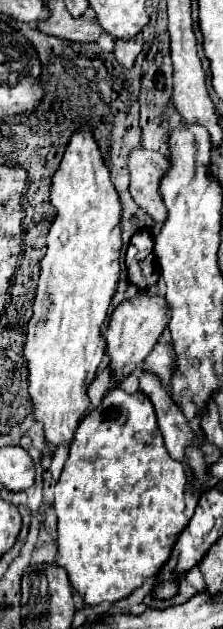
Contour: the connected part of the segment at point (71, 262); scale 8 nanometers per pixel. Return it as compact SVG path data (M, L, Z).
M80 125L70 143L66 145L62 163L52 177L50 187L50 203L56 209L56 219L46 237L46 255L40 263L40 279L38 291L34 299L34 313L28 321L26 343L24 343L24 359L28 363L28 395L32 401L32 415L36 423L44 427L44 439L54 449L60 445L72 443L74 431L90 407L88 385L92 383L96 369L104 357L104 339L100 337L100 327L106 319L108 305L116 293L118 273L120 273L120 249L122 249L122 203L118 191L114 187L110 169L106 159L92 135L88 125Z

